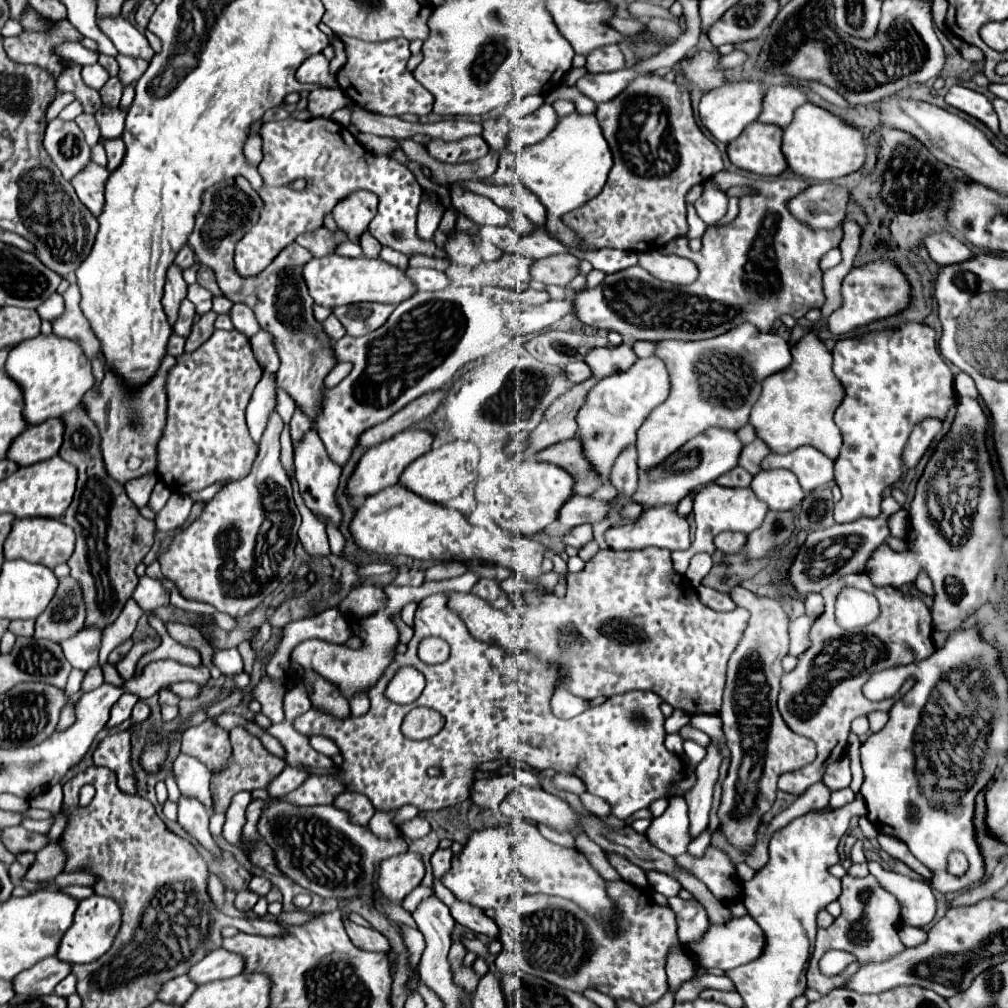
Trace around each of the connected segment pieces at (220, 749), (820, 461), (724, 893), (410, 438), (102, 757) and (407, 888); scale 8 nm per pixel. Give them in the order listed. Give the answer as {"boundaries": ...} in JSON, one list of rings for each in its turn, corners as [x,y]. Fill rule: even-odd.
{"boundaries":[[[[212,721],[190,727],[182,737],[182,751],[204,763],[210,773],[220,771],[220,767],[228,765],[228,759],[232,755],[230,747],[232,745],[228,731],[214,725]]],[[[798,447],[786,455],[770,453],[764,457],[764,463],[760,463],[760,469],[788,469],[798,477],[804,491],[812,491],[834,477],[834,461],[814,447]]],[[[708,845],[702,857],[684,853],[680,859],[684,859],[684,871],[696,875],[696,879],[700,879],[722,903],[742,899],[744,887],[736,875],[736,865],[726,851]]],[[[406,429],[398,435],[394,435],[392,439],[372,447],[366,451],[366,455],[362,455],[362,459],[358,461],[352,477],[348,479],[346,485],[346,495],[348,497],[370,497],[372,493],[378,493],[390,485],[396,485],[402,471],[420,455],[424,455],[432,445],[432,435],[428,431],[420,431],[420,429]]],[[[118,731],[114,735],[104,737],[92,755],[94,765],[102,765],[112,769],[118,775],[118,787],[134,795],[138,793],[136,789],[136,775],[132,769],[132,757],[130,757],[130,733],[128,731]]],[[[408,851],[404,855],[396,855],[380,863],[378,887],[386,899],[390,899],[392,903],[402,903],[404,897],[420,885],[422,877],[424,863],[420,855]]]]}

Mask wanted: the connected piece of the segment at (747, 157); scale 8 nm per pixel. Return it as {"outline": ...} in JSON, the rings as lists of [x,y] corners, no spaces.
{"outline":[[[756,121],[740,133],[740,139],[728,143],[728,157],[732,165],[742,171],[774,177],[786,169],[780,145],[782,129]]]}

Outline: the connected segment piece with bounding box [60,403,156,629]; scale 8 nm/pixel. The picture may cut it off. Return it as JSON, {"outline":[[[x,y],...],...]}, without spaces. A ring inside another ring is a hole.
{"outline":[[[80,403],[76,409],[66,413],[64,417],[64,441],[60,447],[60,457],[64,457],[68,463],[72,463],[78,471],[78,483],[74,501],[66,509],[66,513],[60,517],[60,521],[74,529],[76,533],[76,549],[72,557],[68,559],[70,575],[80,581],[86,601],[86,625],[96,625],[100,629],[114,623],[118,613],[122,611],[124,603],[130,599],[132,591],[136,589],[136,565],[142,561],[142,557],[150,551],[154,543],[154,521],[140,515],[140,509],[130,501],[126,487],[120,487],[120,483],[108,479],[108,471],[104,471],[104,461],[100,459],[100,431],[96,431],[96,423],[88,419],[88,413],[84,411],[84,403]]]}

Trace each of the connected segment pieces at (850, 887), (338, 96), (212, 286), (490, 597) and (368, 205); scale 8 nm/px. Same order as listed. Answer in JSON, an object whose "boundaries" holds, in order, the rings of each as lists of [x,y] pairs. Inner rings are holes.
{"boundaries":[[[[844,875],[842,877],[842,893],[838,897],[838,903],[842,907],[840,917],[834,919],[834,923],[826,929],[818,929],[816,935],[816,947],[812,951],[812,957],[808,961],[808,987],[816,989],[818,993],[826,995],[832,989],[842,987],[864,963],[884,963],[892,959],[892,955],[898,955],[900,951],[906,951],[906,945],[898,937],[898,919],[900,919],[900,903],[898,899],[884,891],[874,875],[866,875],[862,879]],[[830,949],[842,949],[856,957],[856,963],[852,963],[844,977],[824,977],[818,969],[820,957]]],[[[314,89],[308,95],[308,111],[312,117],[330,117],[336,109],[348,103],[350,99],[342,89]]],[[[200,265],[200,269],[198,269],[198,283],[200,283],[204,289],[212,291],[216,297],[218,297],[218,295],[224,295],[224,293],[220,293],[220,289],[218,289],[216,275],[212,275],[212,271],[208,271],[208,267],[202,267],[202,265]]],[[[480,579],[474,585],[472,593],[476,593],[478,597],[482,597],[486,601],[496,601],[496,597],[502,595],[502,587],[500,587],[500,583],[496,579]]],[[[354,191],[348,199],[340,199],[340,203],[332,209],[334,221],[340,229],[348,233],[350,239],[360,239],[360,235],[368,229],[368,223],[376,215],[378,197],[370,191]]]]}

